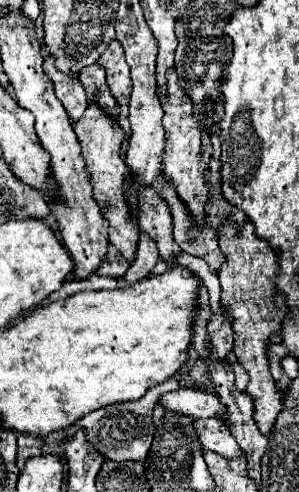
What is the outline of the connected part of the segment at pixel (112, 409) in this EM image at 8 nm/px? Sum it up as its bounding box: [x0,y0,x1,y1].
[64,377,180,462]

